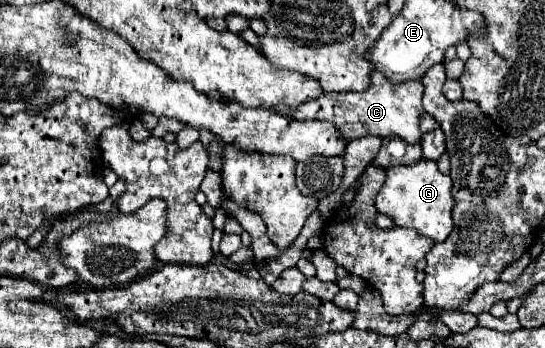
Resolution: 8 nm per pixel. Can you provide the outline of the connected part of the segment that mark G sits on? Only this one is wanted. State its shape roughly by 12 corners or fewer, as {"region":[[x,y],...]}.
{"region":[[425,158],[385,168],[377,212],[443,242],[451,178]]}

